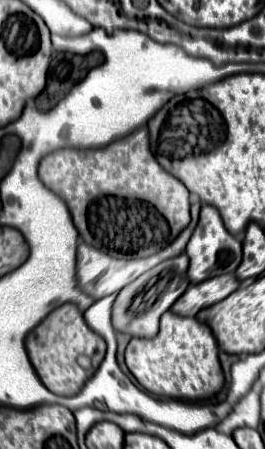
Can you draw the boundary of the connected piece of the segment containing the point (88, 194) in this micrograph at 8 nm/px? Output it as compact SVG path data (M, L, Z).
M140 127L100 149L58 149L40 161L38 175L50 191L64 199L70 209L74 227L78 229L84 243L90 243L92 247L120 259L148 257L158 253L162 247L170 245L190 223L188 189L174 175L160 167L150 151L146 127Z

